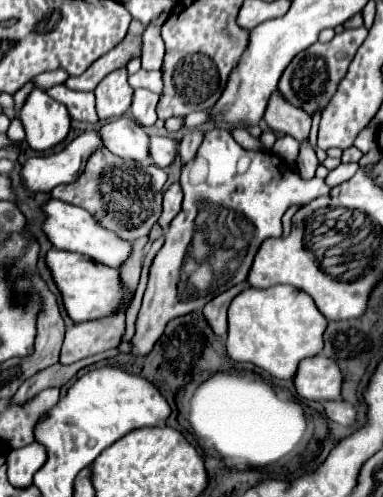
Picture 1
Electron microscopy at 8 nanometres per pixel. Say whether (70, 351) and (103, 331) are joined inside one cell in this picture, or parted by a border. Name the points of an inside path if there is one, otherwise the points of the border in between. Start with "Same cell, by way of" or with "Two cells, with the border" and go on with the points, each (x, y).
Same cell, by way of (85, 339)

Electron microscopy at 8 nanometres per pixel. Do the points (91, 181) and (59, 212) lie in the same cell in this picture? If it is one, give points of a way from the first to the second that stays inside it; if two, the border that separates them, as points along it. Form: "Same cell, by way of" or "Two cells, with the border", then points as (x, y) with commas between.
Two cells, with the border (52, 198), (86, 209), (90, 214), (93, 214), (94, 218), (97, 218), (97, 221), (103, 227), (113, 230), (123, 239), (133, 240)

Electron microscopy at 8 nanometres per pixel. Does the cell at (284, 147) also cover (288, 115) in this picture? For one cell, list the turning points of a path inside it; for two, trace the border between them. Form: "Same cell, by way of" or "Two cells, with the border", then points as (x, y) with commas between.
Two cells, with the border (278, 135), (290, 135), (291, 137), (294, 137), (300, 144)

